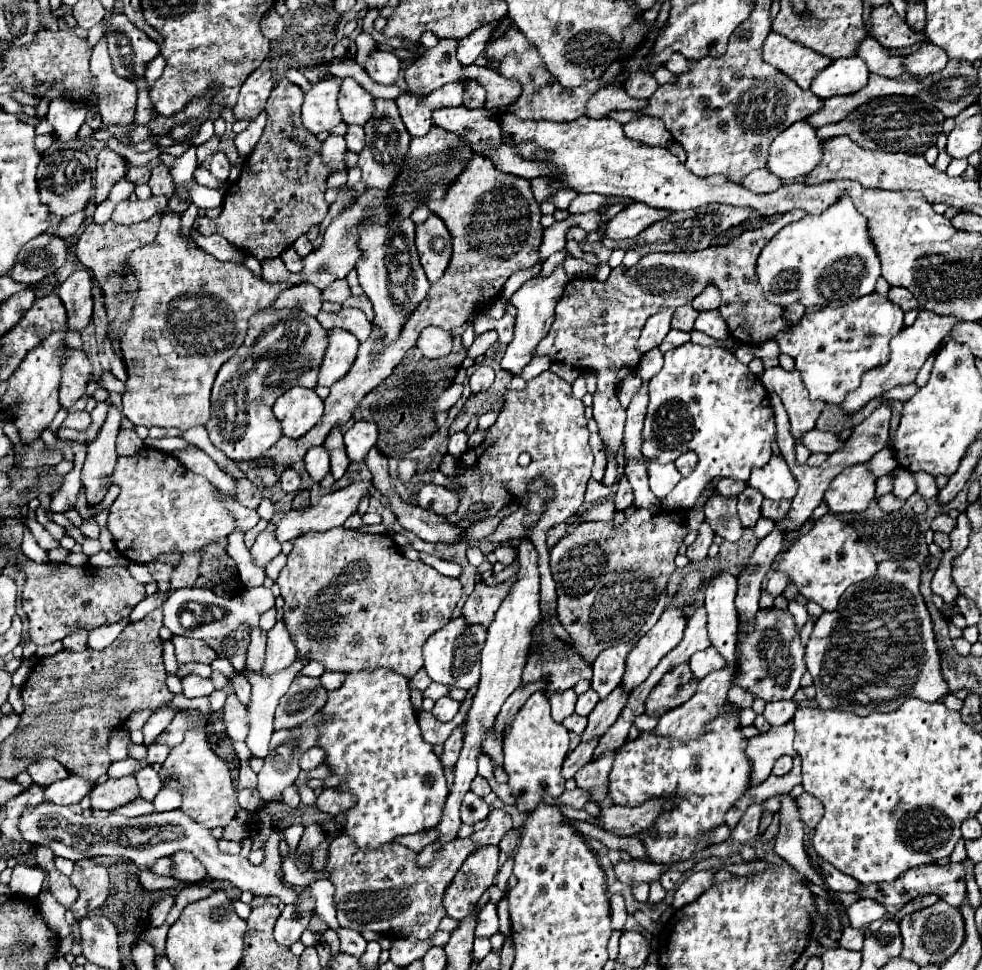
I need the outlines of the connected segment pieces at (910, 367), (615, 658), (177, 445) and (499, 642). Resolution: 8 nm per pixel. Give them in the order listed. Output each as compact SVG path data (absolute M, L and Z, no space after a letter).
M921 310L915 324L909 326L909 328L903 328L889 344L891 348L891 356L889 360L883 364L883 366L877 366L873 370L867 370L863 376L861 376L861 386L853 392L847 392L845 400L839 404L841 410L847 414L847 416L853 416L857 414L869 400L875 400L875 398L881 398L887 390L895 388L895 386L901 386L901 384L911 384L915 382L915 376L919 372L919 368L923 366L923 360L929 356L927 354L927 346L939 346L939 338L943 338L943 334L947 334L947 330L955 324L957 320L955 318L943 318L939 314L931 314L929 310Z
M637 638L611 646L603 650L597 660L593 662L593 678L591 678L591 688L599 694L599 698L607 698L615 686L621 684L623 672L625 672L625 658L629 650L635 646Z
M147 437L144 440L144 445L148 448L155 448L155 450L171 454L173 451L177 449L187 448L187 446L189 446L189 443L181 437L164 437L160 439L152 439Z
M523 540L523 544L519 546L519 572L517 572L517 582L515 586L509 590L507 598L503 600L501 608L495 614L495 620L491 622L489 630L487 630L487 640L483 644L481 650L481 680L477 684L477 692L473 696L471 708L467 712L467 720L465 720L465 738L463 738L463 748L459 754L459 760L455 764L455 780L453 786L449 790L447 802L443 806L443 814L439 824L433 828L437 832L437 840L427 844L415 858L419 868L427 868L435 862L439 850L443 844L451 842L457 838L457 832L461 828L461 816L459 816L459 806L463 802L463 796L469 792L471 780L477 776L477 758L481 754L481 746L483 740L487 738L487 732L493 728L495 716L499 714L503 702L507 700L507 696L521 684L521 670L525 666L525 656L531 644L531 636L529 630L533 628L535 622L539 622L541 616L541 608L539 608L539 572L537 572L537 550L529 540Z

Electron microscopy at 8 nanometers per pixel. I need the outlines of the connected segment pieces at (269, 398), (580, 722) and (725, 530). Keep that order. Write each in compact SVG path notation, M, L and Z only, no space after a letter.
M263 310L251 316L243 344L219 368L215 378L211 390L211 418L205 426L209 440L227 458L253 466L265 488L273 488L279 476L273 464L263 462L263 454L283 436L271 406L283 390L295 384L315 388L317 368L327 346L325 334L327 330L303 310Z
M571 714L571 716L563 722L563 726L569 728L571 732L575 732L575 734L583 734L583 730L585 730L585 726L587 726L587 718L583 718L583 716L579 716L579 714Z
M713 494L705 504L705 520L727 542L737 542L743 534L743 524L737 516L735 498L725 498L721 494Z

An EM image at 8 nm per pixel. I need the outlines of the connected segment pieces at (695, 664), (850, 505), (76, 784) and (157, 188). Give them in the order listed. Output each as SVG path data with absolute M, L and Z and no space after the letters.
M705 648L701 652L695 652L691 658L689 658L689 666L691 666L691 672L695 674L695 678L705 678L711 670L719 670L723 668L723 656L713 648Z
M869 462L847 466L825 492L831 512L863 512L875 498L876 479Z
M71 774L67 780L53 782L45 790L45 800L55 804L77 804L91 790L91 782L79 774Z
M159 164L151 170L151 178L147 184L149 184L153 194L165 194L171 198L177 192L177 188L173 186L173 180L171 180L171 176L163 164Z

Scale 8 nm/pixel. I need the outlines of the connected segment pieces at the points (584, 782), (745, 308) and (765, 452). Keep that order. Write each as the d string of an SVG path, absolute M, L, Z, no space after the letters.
M605 750L601 756L593 758L575 774L577 786L583 786L585 790L595 790L593 802L597 804L601 804L601 800L607 794L607 780L609 780L607 776L611 772L613 762L615 762L615 750Z
M791 210L773 224L759 230L743 232L727 246L711 246L699 252L653 252L643 256L635 266L617 266L611 270L605 282L595 278L575 278L567 284L557 310L555 322L549 334L537 344L535 356L547 356L553 362L571 364L581 370L597 374L597 389L593 395L593 420L599 426L599 436L607 450L607 456L617 454L621 448L625 408L617 398L619 382L631 374L639 364L637 340L645 320L655 314L657 308L679 308L689 304L707 284L715 284L721 290L721 316L727 322L733 338L741 344L759 346L775 340L775 334L789 330L793 324L787 320L785 308L771 304L757 278L757 258L763 246L787 224L801 220L803 210Z
M687 342L665 354L661 372L649 382L649 408L643 428L643 458L659 458L659 462L675 462L675 458L687 450L699 456L699 464L693 476L687 476L679 486L663 500L663 506L673 510L689 510L695 506L699 494L709 482L719 478L733 478L747 482L753 468L761 468L771 458L771 444L775 440L773 406L759 376L751 374L733 352L719 346L697 346Z

